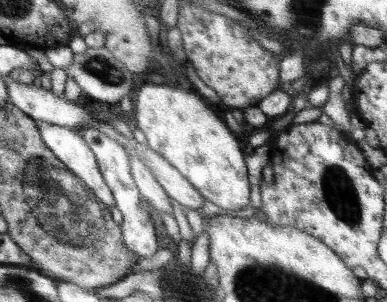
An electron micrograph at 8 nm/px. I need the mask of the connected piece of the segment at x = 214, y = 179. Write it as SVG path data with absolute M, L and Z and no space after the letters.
M147 83L132 95L132 124L143 131L155 153L162 154L200 194L223 211L238 210L249 203L249 177L244 151L227 125L193 91Z

